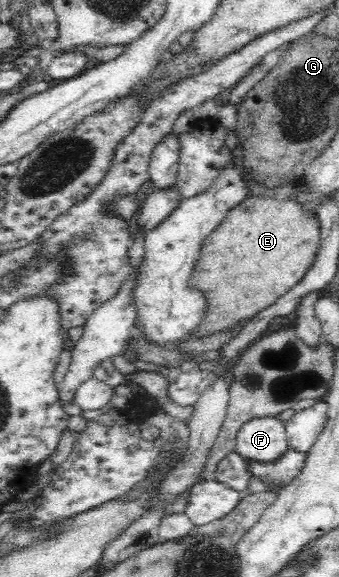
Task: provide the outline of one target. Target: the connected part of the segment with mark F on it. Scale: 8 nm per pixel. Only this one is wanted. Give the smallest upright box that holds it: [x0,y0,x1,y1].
[236,415,288,461]

